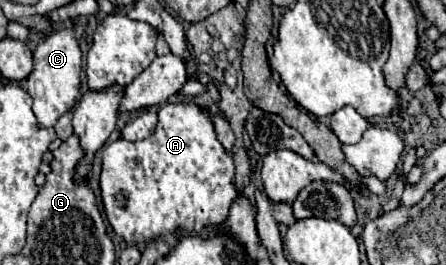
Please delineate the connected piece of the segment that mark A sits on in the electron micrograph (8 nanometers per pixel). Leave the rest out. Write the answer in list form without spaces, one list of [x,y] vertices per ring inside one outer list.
[[[167,103],[159,109],[159,123],[151,137],[143,141],[117,139],[103,147],[101,171],[101,199],[105,215],[113,231],[127,243],[141,243],[153,237],[171,235],[177,231],[205,233],[227,219],[229,205],[237,197],[233,185],[235,165],[225,147],[217,141],[211,119],[195,103]]]

